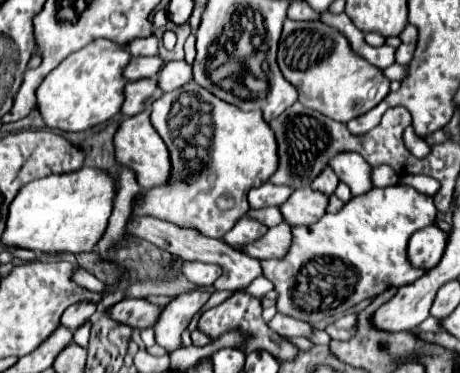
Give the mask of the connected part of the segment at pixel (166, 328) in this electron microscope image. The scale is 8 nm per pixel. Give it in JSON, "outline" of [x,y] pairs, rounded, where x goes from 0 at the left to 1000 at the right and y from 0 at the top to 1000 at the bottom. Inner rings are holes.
{"outline":[[[417,775],[409,786],[396,786],[378,796],[348,839],[335,887],[339,887],[339,920],[361,930],[365,941],[378,941],[391,930],[391,898],[409,877],[413,855],[435,834],[435,823],[457,802],[457,786]]]}

